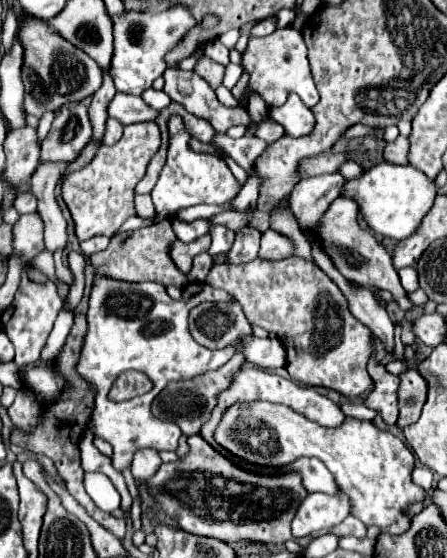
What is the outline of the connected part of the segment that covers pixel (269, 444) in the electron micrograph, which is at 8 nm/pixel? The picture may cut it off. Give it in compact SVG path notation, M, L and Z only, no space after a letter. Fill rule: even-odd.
M258 401L258 403L240 403L238 407L230 407L222 417L222 423L218 425L214 435L216 435L216 441L224 449L228 449L232 455L238 455L256 465L272 465L272 467L286 465L290 463L290 459L296 459L302 455L322 459L322 463L334 475L338 487L350 497L352 515L356 515L364 525L376 525L382 533L402 535L406 529L410 529L410 517L404 513L404 509L416 501L426 499L426 491L412 481L412 469L416 467L416 457L410 451L410 447L406 447L406 443L394 437L392 433L378 429L370 421L346 417L342 427L320 427L318 423L310 421L308 417L296 411L290 411L288 407Z

